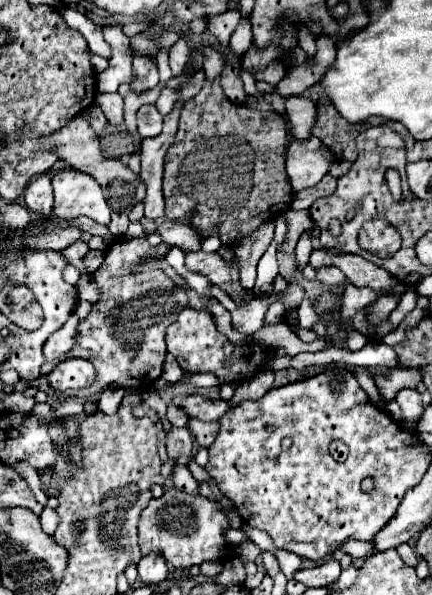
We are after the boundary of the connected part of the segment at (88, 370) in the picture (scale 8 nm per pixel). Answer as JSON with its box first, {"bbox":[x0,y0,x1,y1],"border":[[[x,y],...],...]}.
{"bbox":[49,359,95,393],"border":[[[69,359],[65,365],[55,367],[49,381],[57,393],[75,393],[77,389],[85,389],[95,381],[95,369],[89,361]]]}

